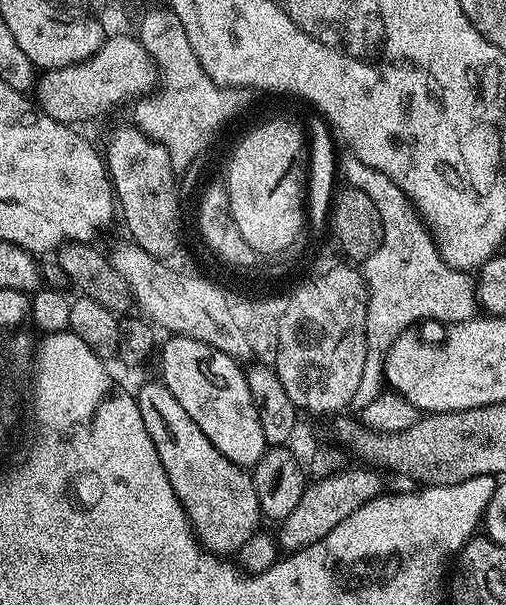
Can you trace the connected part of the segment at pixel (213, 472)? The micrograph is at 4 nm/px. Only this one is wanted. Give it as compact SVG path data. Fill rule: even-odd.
M155 381L144 385L139 392L136 392L142 424L145 425L146 432L149 433L154 448L157 449L158 458L166 470L170 486L174 488L175 495L183 505L199 545L210 550L210 554L214 556L233 555L257 533L258 522L262 520L252 475L245 467L236 465L228 457L222 456L222 452L214 448L214 444L211 444L209 437L202 432L198 424L190 419L182 404L174 399L174 394L161 381Z

